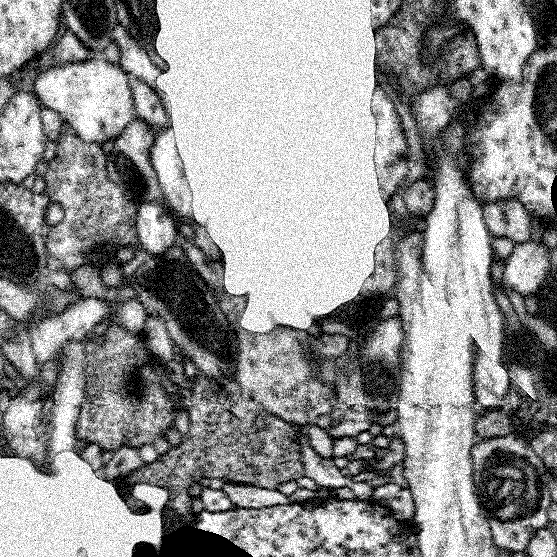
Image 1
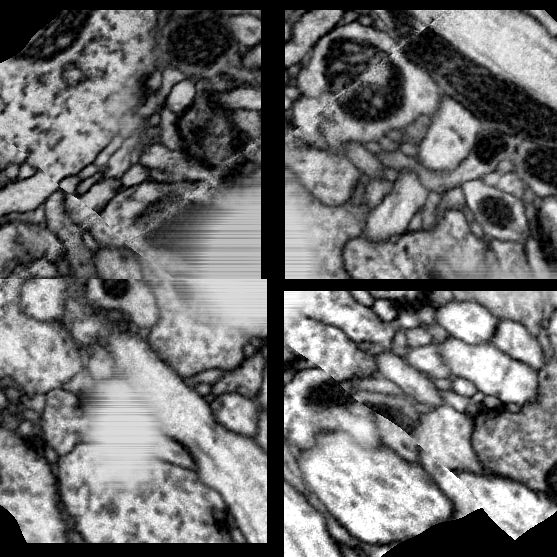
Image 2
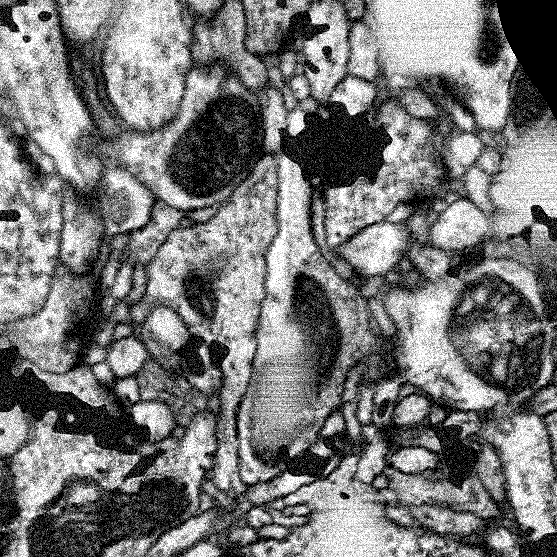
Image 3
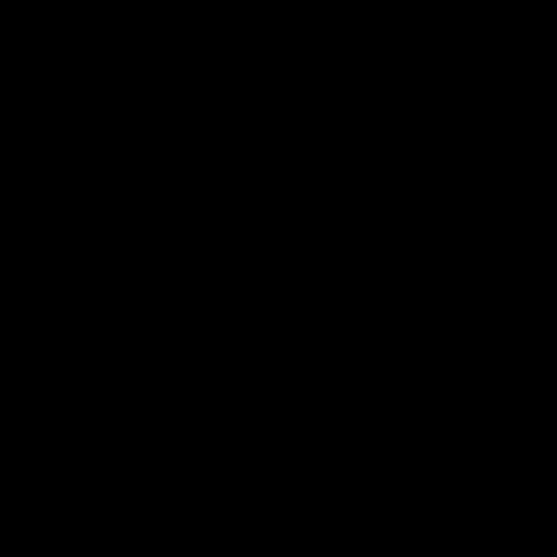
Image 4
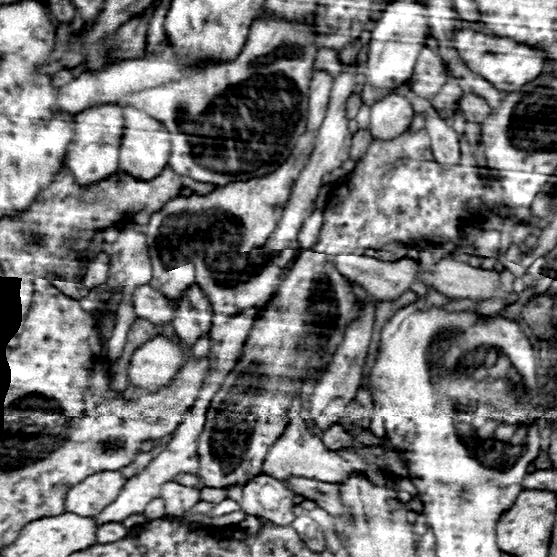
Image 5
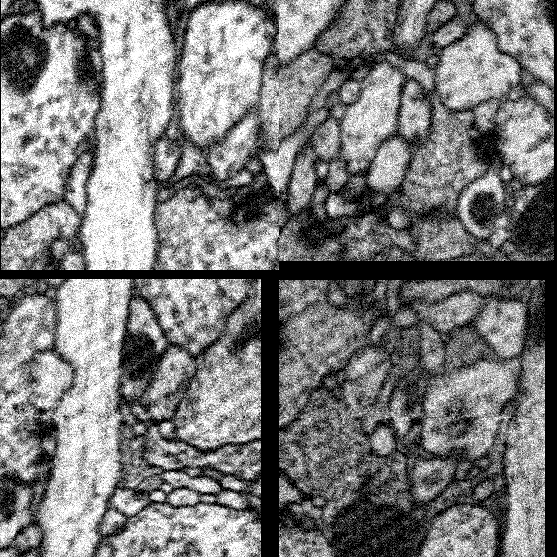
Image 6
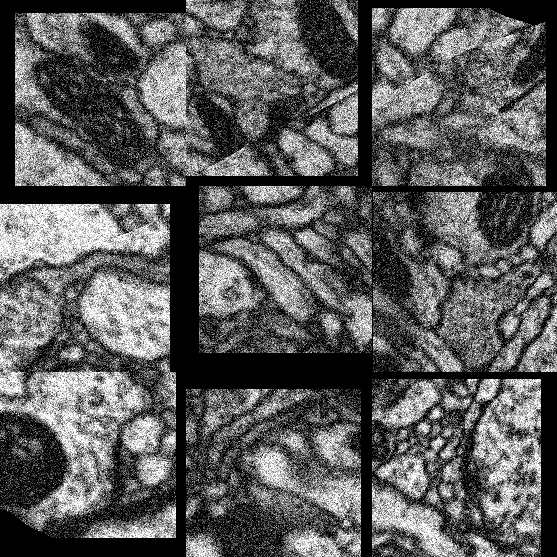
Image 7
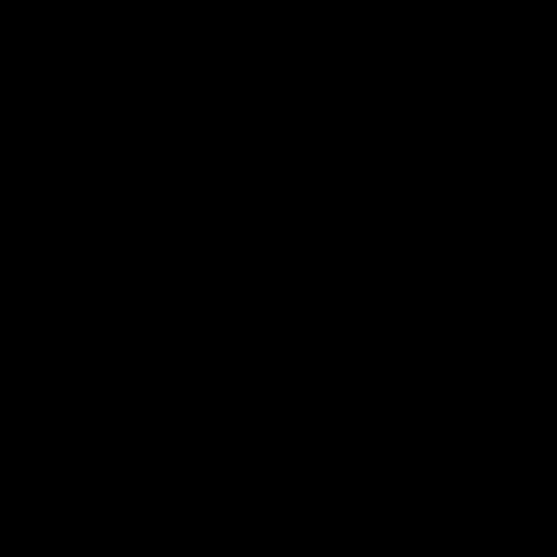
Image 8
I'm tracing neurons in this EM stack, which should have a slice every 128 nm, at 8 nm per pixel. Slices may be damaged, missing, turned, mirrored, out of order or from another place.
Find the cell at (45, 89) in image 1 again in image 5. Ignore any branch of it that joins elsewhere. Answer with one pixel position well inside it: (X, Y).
(507, 64)

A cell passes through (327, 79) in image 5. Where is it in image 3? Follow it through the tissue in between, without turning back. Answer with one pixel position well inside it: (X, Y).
(274, 113)

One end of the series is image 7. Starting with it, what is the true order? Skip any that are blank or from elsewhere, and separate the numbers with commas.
7, 1, 6, 2, 3, 5

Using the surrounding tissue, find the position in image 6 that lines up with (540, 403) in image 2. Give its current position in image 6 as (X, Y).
(403, 32)

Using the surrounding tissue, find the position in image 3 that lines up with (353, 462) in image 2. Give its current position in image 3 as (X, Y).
(165, 109)

